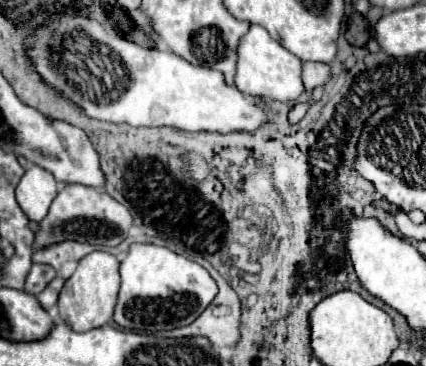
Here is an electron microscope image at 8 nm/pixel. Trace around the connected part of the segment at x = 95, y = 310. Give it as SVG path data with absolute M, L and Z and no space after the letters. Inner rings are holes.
M93 251L79 261L77 271L67 279L59 295L59 311L71 329L89 331L111 321L119 293L119 261L107 251Z

